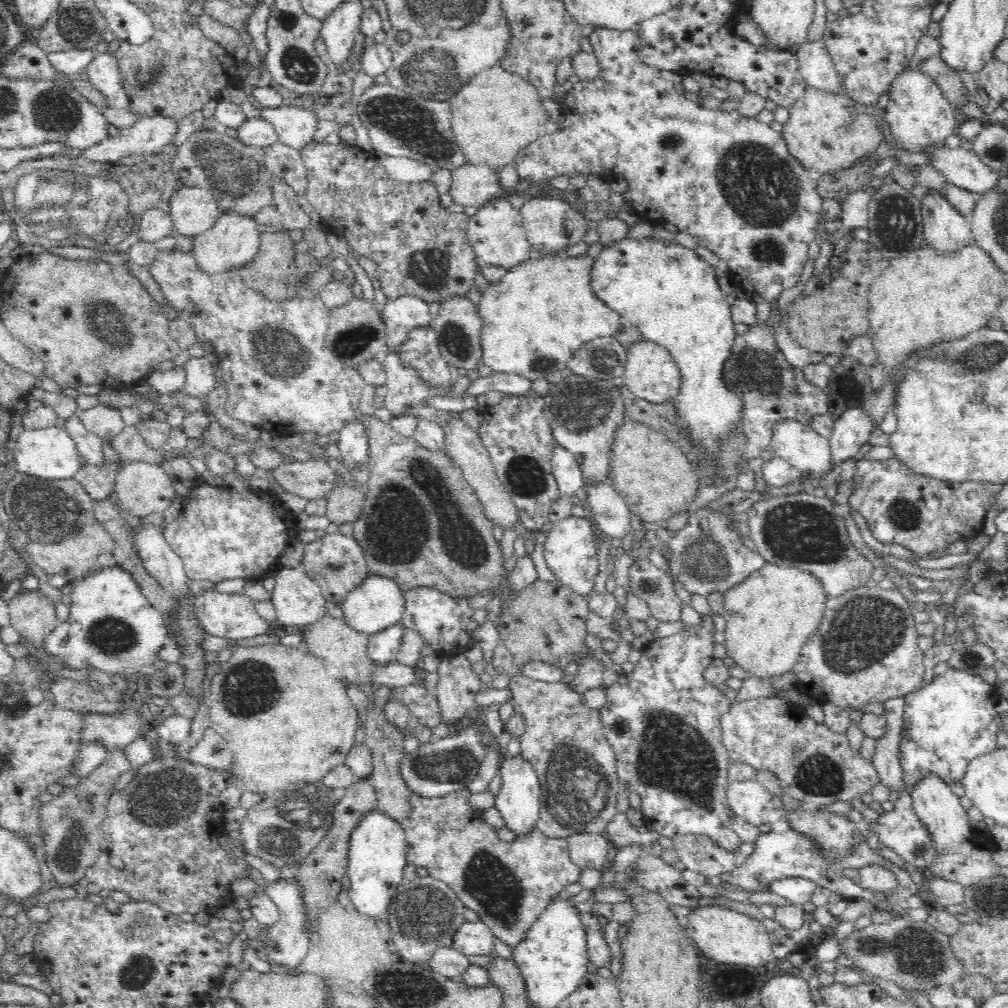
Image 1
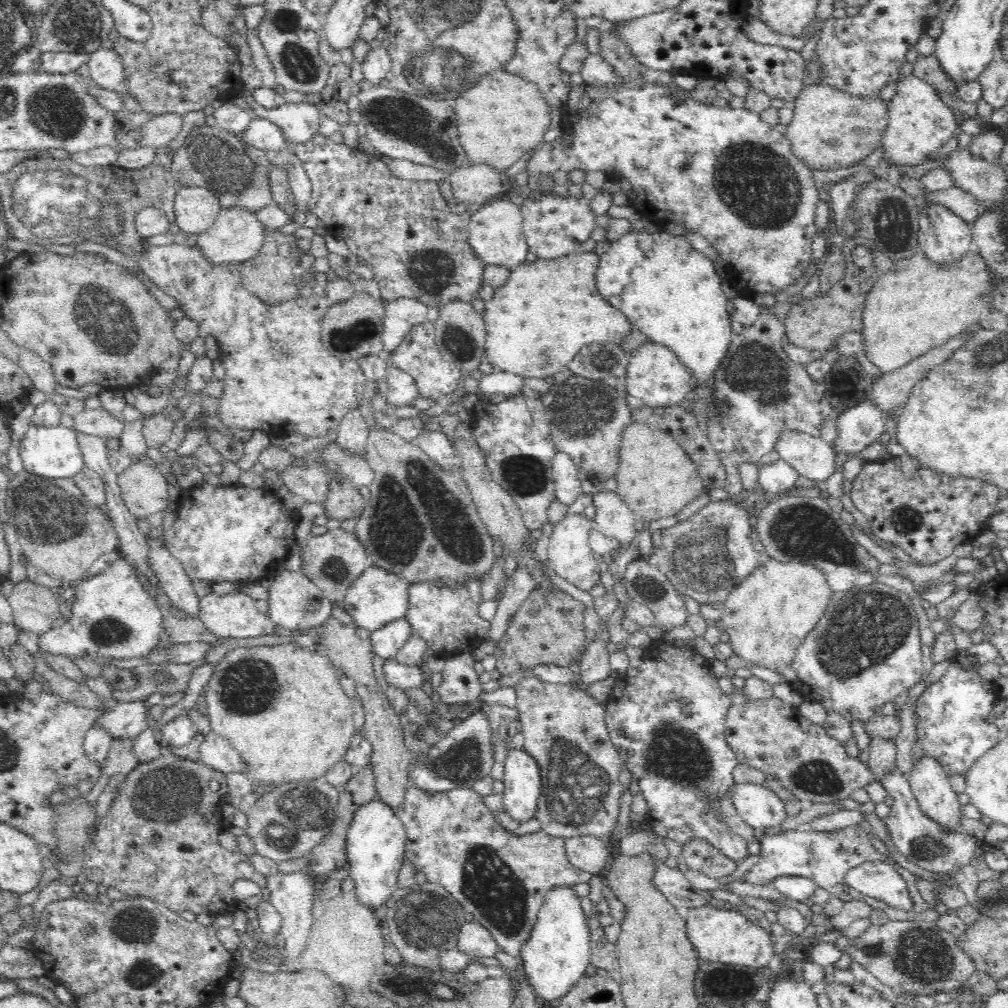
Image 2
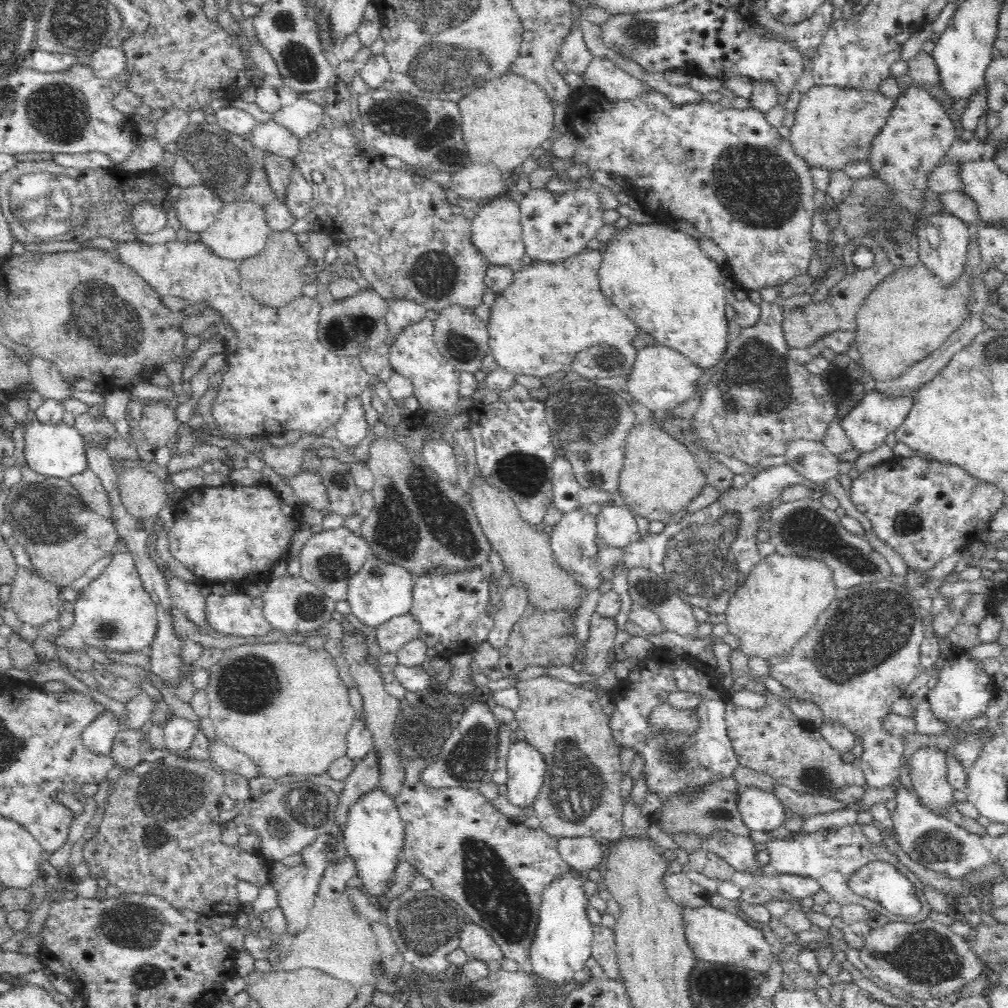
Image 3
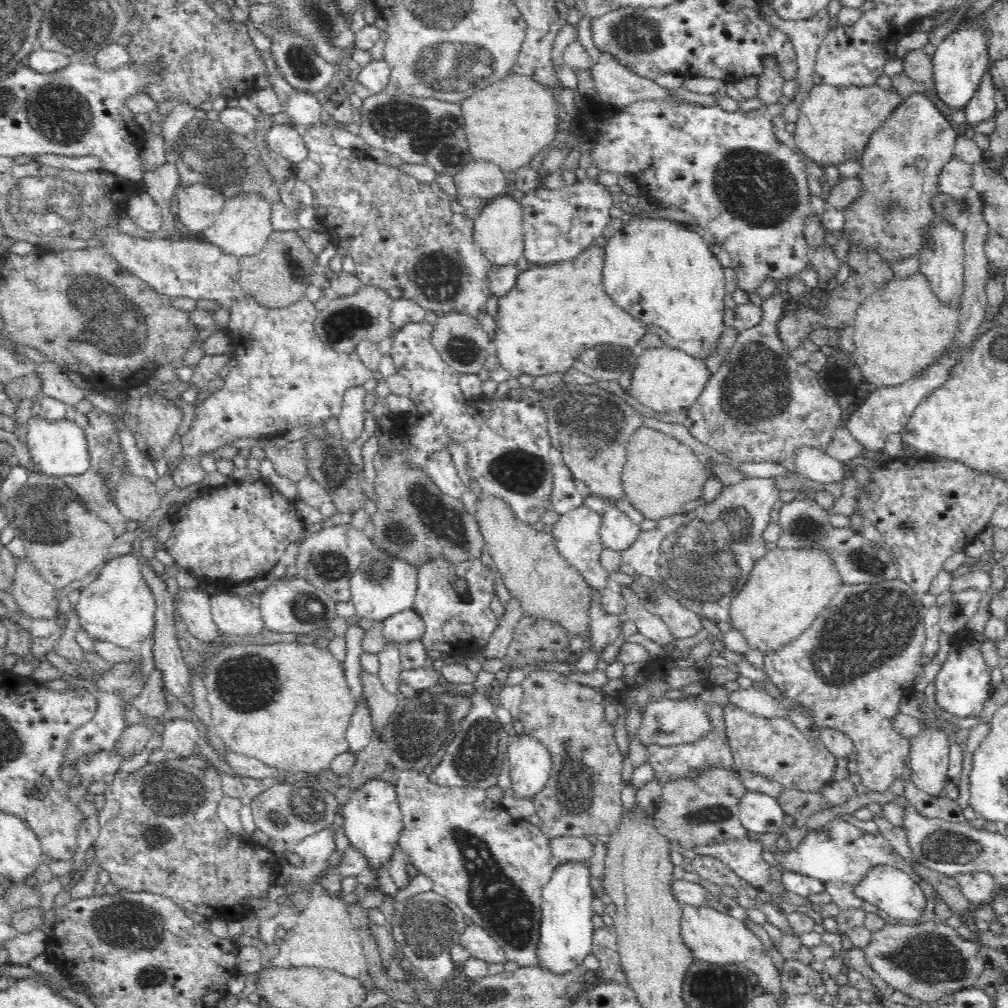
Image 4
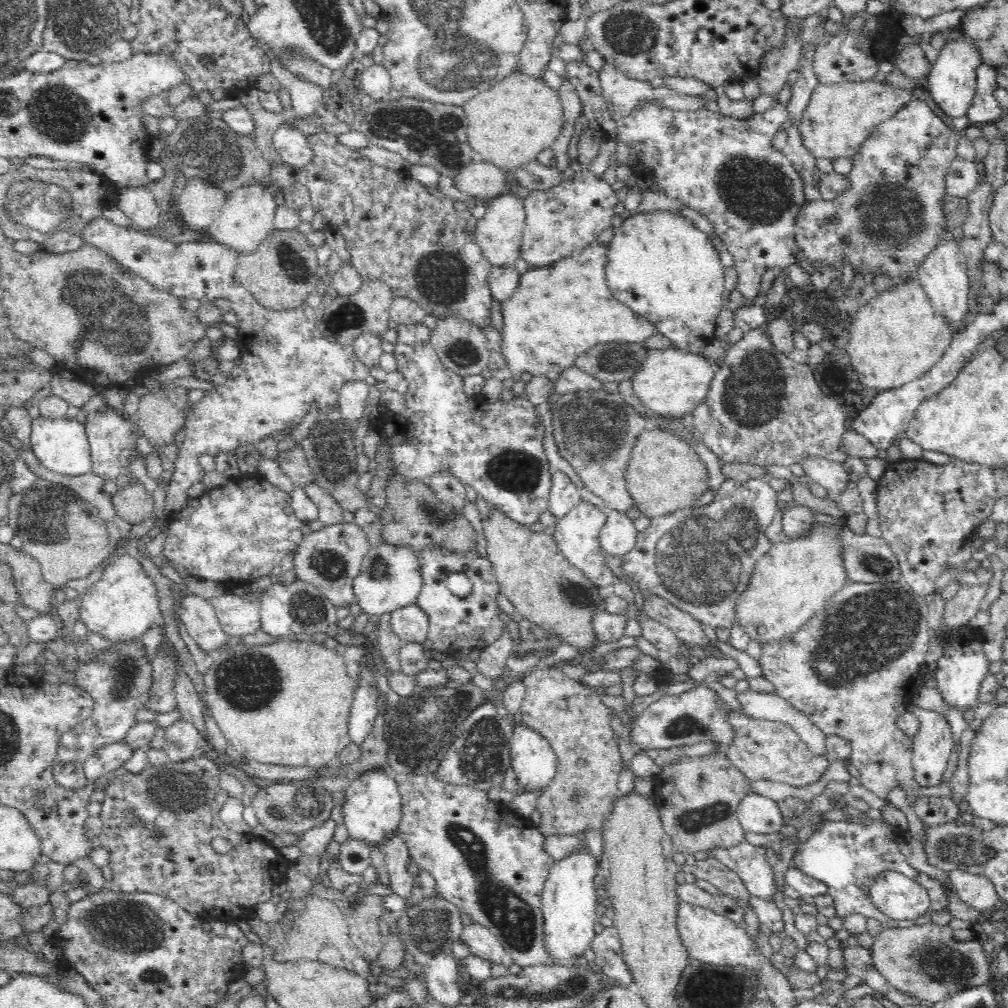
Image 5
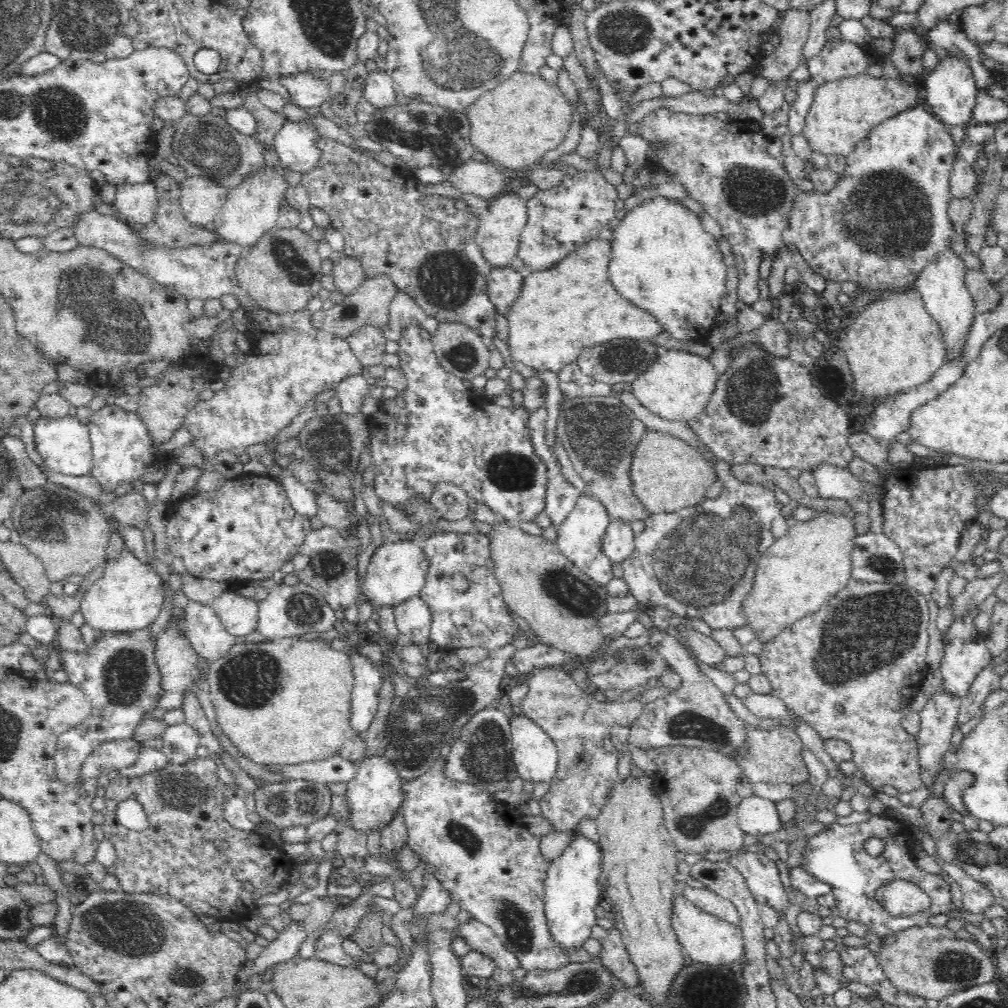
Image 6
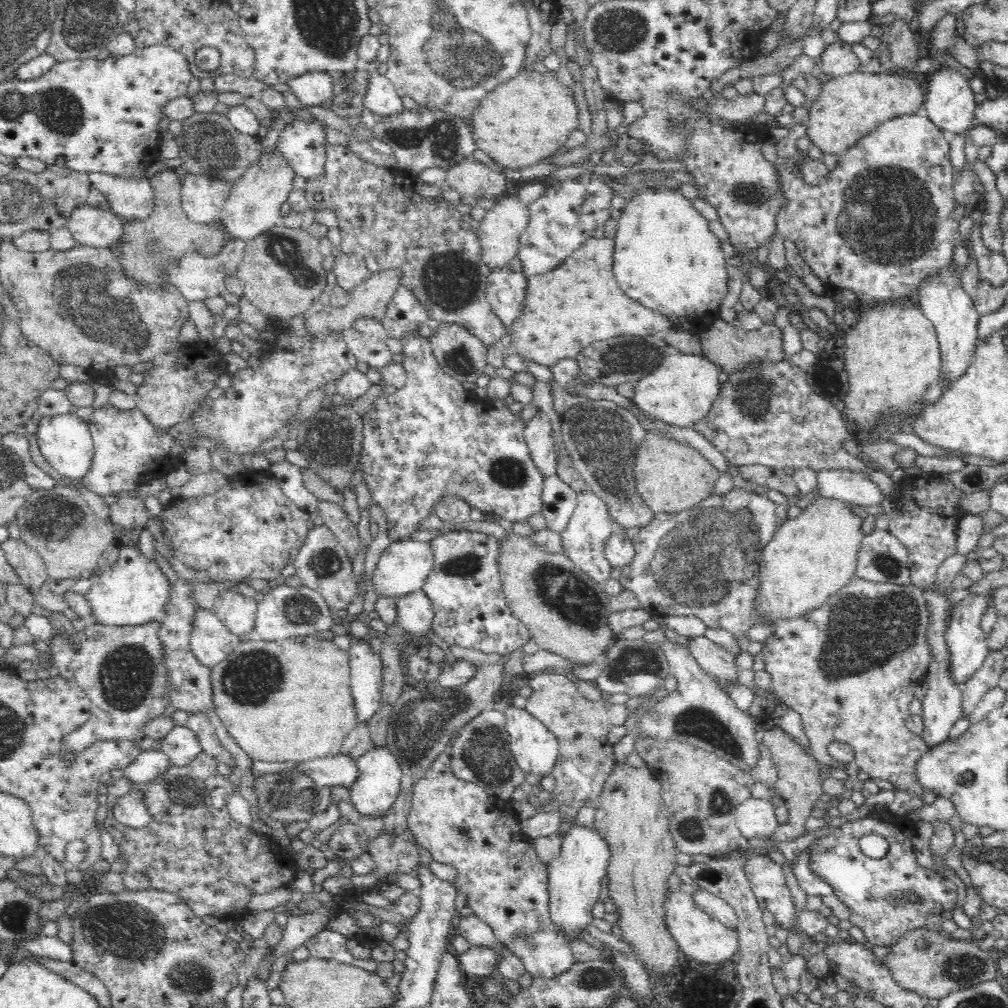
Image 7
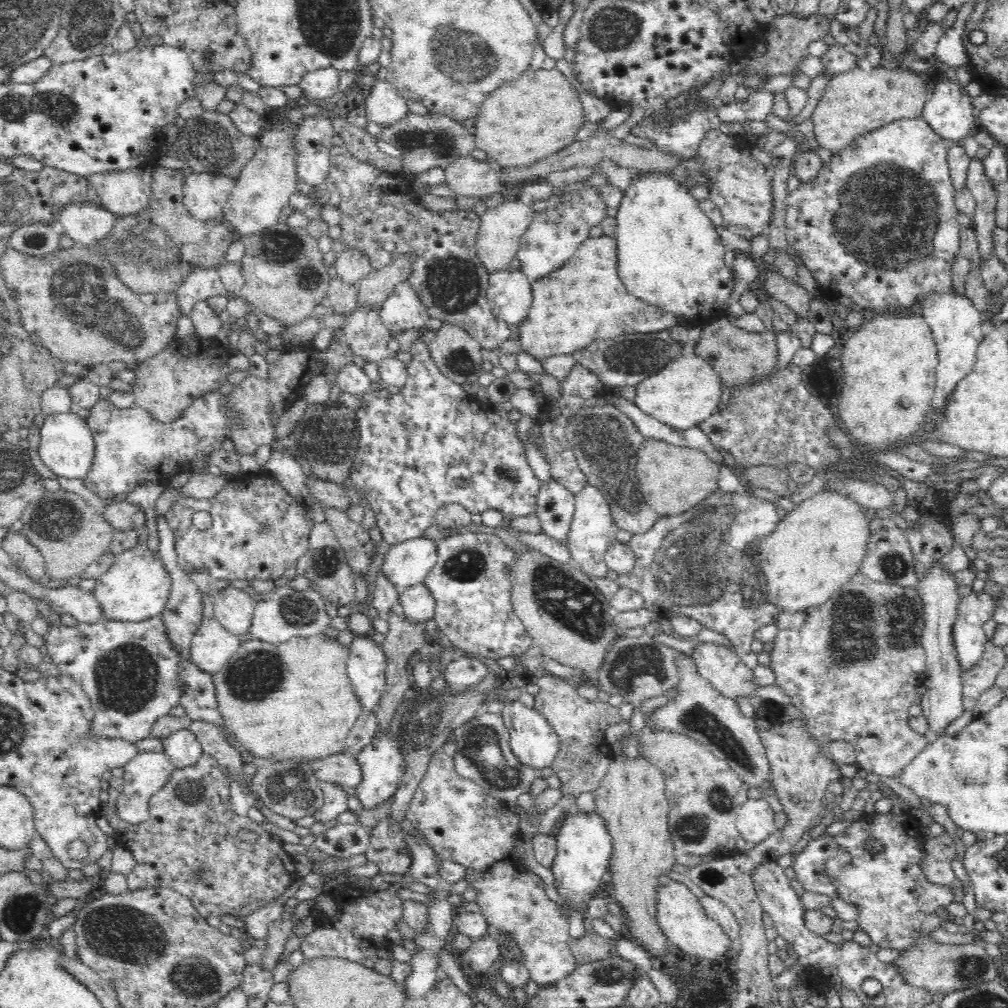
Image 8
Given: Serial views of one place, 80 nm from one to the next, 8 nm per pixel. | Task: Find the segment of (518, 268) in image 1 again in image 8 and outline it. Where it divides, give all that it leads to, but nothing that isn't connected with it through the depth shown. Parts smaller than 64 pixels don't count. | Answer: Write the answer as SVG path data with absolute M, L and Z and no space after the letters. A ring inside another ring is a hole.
M603 234L599 238L590 237L558 270L553 270L531 283L532 306L528 318L517 324L520 331L520 338L516 342L517 351L526 352L538 360L546 360L558 354L573 355L595 341L606 341L628 334L660 333L677 326L674 317L648 304L642 304L640 300L632 298L624 290L624 286L620 286L620 280L616 278L616 260L617 242L614 236Z

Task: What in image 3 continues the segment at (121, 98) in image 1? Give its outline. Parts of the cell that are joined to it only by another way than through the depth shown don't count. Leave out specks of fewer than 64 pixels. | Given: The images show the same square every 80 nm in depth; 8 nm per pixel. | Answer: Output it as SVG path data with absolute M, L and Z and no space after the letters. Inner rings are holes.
M109 42L91 54L89 67L102 80L114 80L126 70L126 57L123 50Z

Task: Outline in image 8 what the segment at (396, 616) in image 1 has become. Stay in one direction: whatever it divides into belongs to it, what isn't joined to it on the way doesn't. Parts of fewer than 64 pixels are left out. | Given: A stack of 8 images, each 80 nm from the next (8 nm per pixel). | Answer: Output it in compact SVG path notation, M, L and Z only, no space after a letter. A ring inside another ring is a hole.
M423 536L391 545L384 555L381 574L402 594L425 582L437 561L436 547L436 540Z

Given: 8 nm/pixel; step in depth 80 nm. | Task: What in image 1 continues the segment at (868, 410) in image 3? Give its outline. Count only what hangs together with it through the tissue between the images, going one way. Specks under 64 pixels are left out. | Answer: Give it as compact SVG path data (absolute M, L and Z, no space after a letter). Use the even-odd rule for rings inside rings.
M860 407L846 409L835 421L832 427L832 434L829 438L831 447L831 461L827 471L801 471L802 478L816 482L830 474L836 466L842 462L854 458L860 448L869 442L872 432L876 429L865 412Z

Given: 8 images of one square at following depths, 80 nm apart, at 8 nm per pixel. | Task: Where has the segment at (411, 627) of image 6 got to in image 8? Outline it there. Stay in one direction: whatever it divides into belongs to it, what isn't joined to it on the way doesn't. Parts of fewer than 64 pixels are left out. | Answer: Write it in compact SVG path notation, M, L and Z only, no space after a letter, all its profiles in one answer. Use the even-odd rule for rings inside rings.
M425 583L407 589L399 596L398 609L412 626L426 624L435 615L435 601L426 589Z

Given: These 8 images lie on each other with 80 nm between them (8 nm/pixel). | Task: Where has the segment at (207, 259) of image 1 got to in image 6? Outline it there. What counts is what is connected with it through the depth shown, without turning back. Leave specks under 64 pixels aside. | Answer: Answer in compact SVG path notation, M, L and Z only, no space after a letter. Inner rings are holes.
M267 166L252 176L244 178L244 182L238 188L229 190L220 214L217 214L210 225L218 240L237 244L241 248L254 246L264 234L277 227L280 201L285 196L286 187L288 183L284 177L284 167Z

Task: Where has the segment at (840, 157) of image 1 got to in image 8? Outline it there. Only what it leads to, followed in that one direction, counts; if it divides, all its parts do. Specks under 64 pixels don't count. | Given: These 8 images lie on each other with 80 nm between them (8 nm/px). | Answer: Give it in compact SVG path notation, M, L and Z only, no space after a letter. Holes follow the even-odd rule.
M882 64L871 71L860 67L832 77L825 87L825 93L813 110L814 136L819 146L830 150L832 155L851 146L856 138L872 132L899 118L922 117L923 107L930 94L926 81L905 66Z

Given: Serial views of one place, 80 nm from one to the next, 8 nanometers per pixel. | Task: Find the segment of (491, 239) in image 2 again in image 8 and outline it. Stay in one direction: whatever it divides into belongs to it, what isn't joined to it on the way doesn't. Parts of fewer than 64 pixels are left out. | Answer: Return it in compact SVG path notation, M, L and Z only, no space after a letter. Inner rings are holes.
M515 199L505 200L496 207L488 208L482 214L476 249L478 249L478 256L482 259L482 263L484 263L488 271L494 272L507 268L508 264L517 257L520 239L532 219L532 207Z

